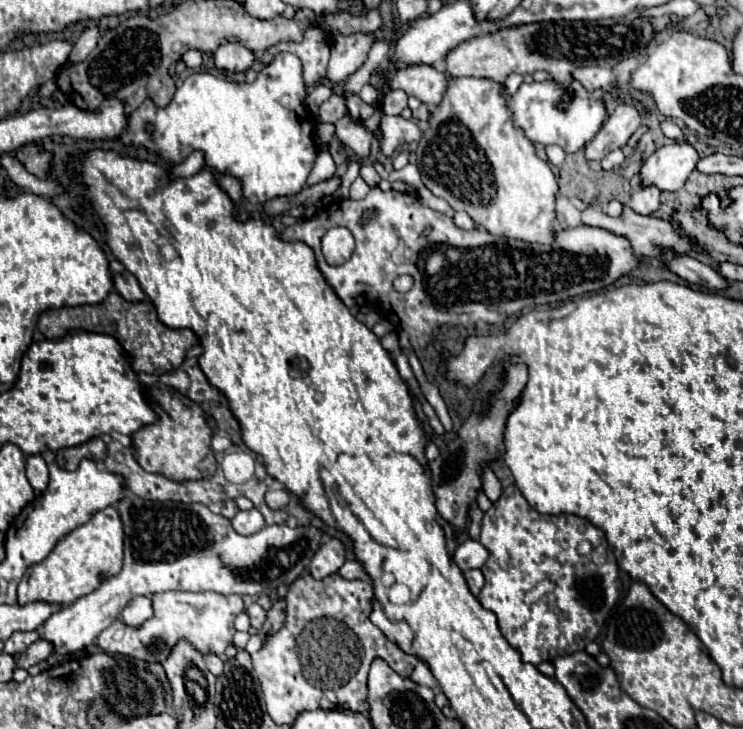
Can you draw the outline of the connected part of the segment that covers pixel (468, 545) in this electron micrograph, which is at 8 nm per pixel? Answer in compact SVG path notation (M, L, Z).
M466 539L464 543L458 545L458 549L454 551L454 563L462 569L480 569L484 563L488 561L488 551L480 541L474 539Z

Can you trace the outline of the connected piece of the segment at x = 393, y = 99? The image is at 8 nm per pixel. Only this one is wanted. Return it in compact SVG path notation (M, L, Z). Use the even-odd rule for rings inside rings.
M390 89L386 95L384 95L384 101L382 101L382 111L386 115L400 115L400 111L406 107L406 101L408 101L408 95L400 89Z

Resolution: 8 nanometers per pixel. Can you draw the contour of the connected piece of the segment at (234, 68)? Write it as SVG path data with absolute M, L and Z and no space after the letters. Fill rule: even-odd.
M224 43L214 51L216 67L230 73L244 73L252 67L254 61L254 53L248 51L242 43Z

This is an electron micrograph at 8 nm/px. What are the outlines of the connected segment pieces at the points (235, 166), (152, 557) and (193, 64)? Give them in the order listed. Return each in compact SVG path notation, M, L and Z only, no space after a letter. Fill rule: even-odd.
M280 53L270 65L266 65L254 83L234 83L210 73L192 73L176 89L174 97L166 107L158 107L152 99L146 99L134 113L128 117L126 129L120 133L124 145L146 147L160 155L166 163L182 163L190 151L202 151L206 165L218 173L232 175L240 181L244 197L258 205L268 199L282 195L296 195L304 189L306 177L312 171L312 165L318 155L318 143L314 137L314 117L306 107L306 85L302 79L302 63L292 53ZM144 123L154 123L156 131L150 135L144 129Z
M124 491L124 497L118 501L118 513L124 525L124 561L120 573L112 577L104 577L102 583L88 595L80 597L68 607L62 607L56 611L44 625L42 639L48 639L56 653L62 651L74 653L84 649L86 645L94 643L96 637L120 617L120 611L124 605L136 597L136 595L146 595L152 597L162 591L216 591L216 593L238 593L238 595L260 595L270 589L278 589L280 585L292 585L302 571L310 565L312 557L320 549L322 541L322 531L312 525L300 525L300 527L288 527L288 525L266 525L262 531L254 535L238 535L230 519L224 515L212 513L206 505L202 503L176 503L176 501L150 501L142 499L138 495L132 495L132 491Z
M189 50L182 58L187 68L200 68L202 65L202 53L198 50Z

